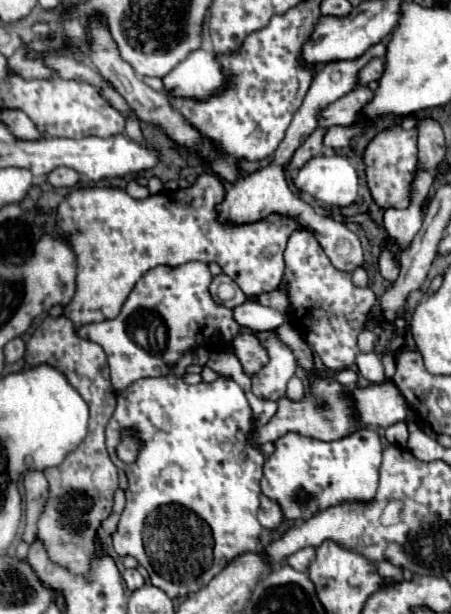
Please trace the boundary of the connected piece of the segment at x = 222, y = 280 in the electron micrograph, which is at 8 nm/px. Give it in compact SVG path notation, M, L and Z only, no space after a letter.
M226 274L212 276L212 282L210 282L210 294L212 294L212 298L214 298L214 302L216 302L216 304L226 306L226 302L222 302L222 300L218 298L218 294L216 294L216 290L218 290L218 286L220 286L220 284L232 284L234 288L236 288L236 284L234 284L234 280L232 280L230 276L226 276Z

